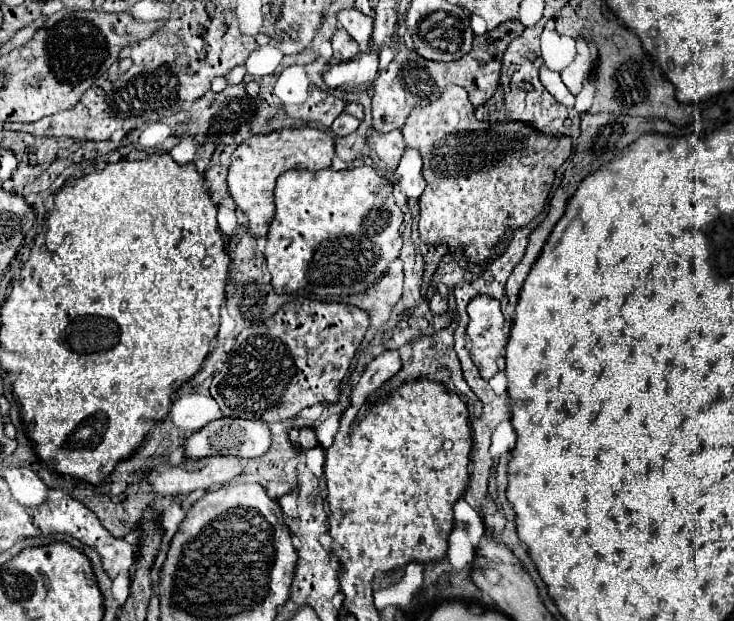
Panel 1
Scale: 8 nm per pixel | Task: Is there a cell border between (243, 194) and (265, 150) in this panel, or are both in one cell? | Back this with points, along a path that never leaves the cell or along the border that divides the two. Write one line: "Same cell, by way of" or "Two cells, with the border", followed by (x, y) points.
Same cell, by way of (255, 173)

